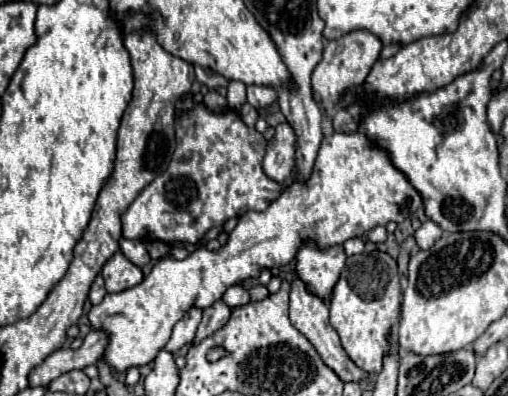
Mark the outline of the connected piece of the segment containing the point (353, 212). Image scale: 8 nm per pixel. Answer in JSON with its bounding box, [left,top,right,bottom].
[88,132,422,372]

